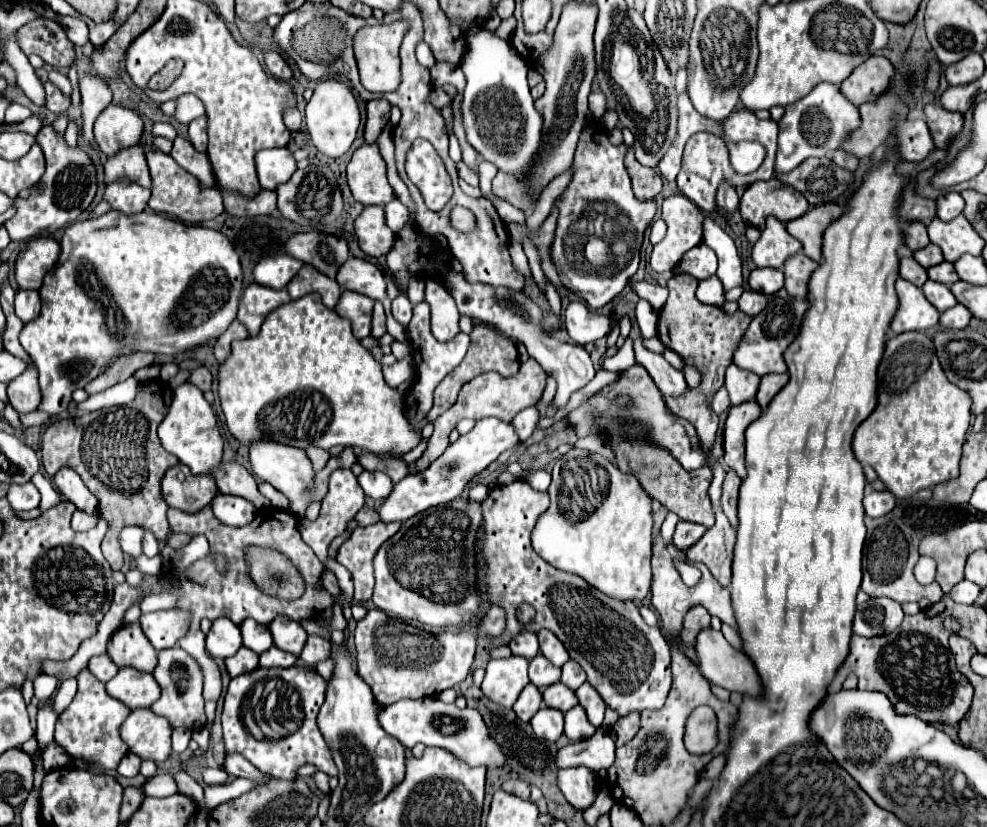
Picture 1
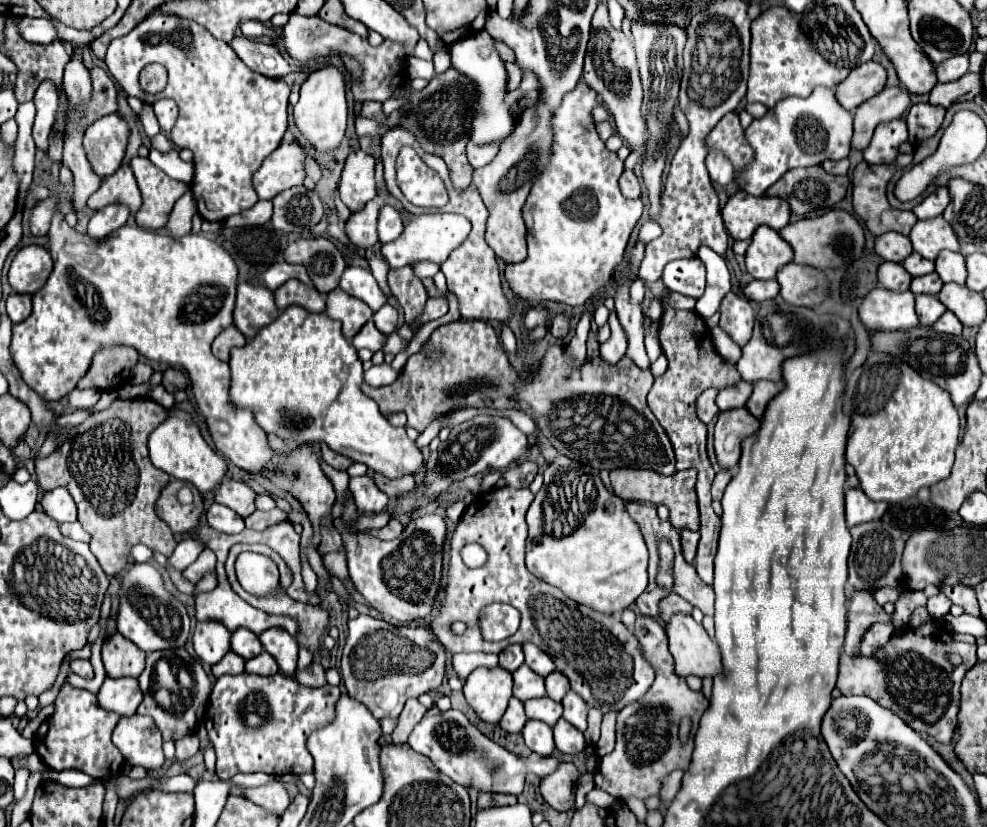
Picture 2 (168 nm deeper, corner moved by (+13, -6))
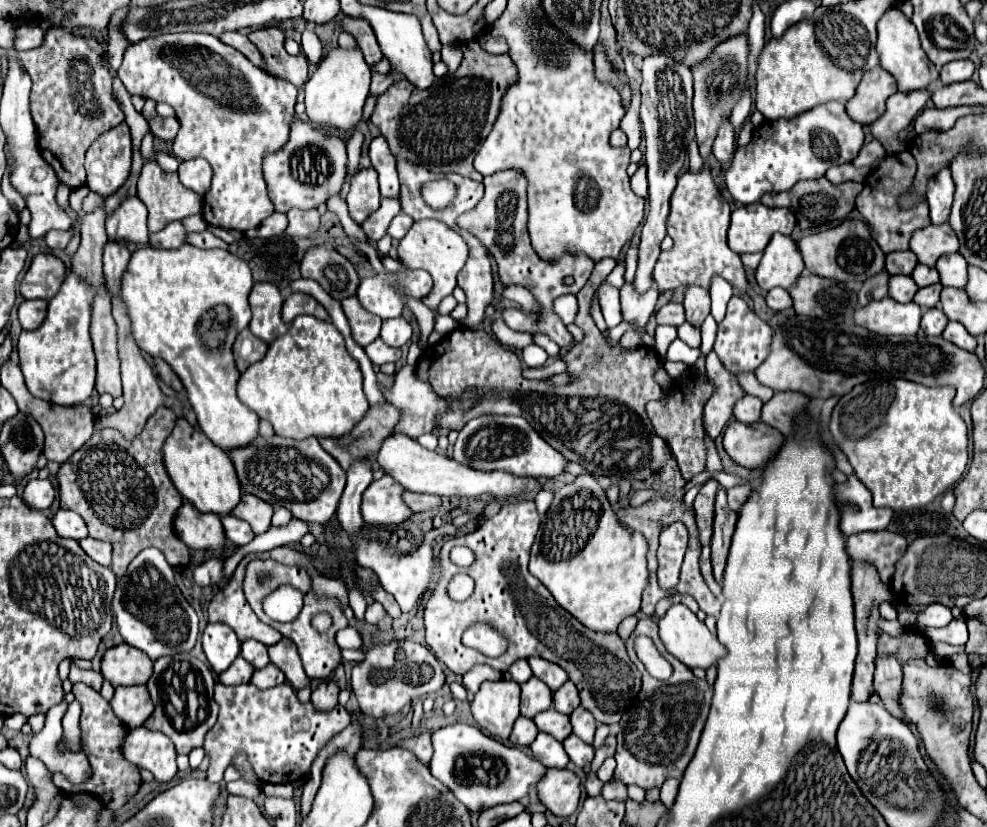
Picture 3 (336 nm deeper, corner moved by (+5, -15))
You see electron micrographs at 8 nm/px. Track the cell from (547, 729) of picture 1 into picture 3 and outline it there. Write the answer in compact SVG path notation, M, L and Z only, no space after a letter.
M545 732L537 734L531 744L531 750L533 756L547 768L565 768L569 762L569 756L563 752L563 744Z

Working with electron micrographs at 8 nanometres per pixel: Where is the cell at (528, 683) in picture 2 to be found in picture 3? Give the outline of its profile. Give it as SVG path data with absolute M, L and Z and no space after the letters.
M535 676L521 684L521 714L533 718L541 710L553 706L553 692L545 686L545 682L537 680Z

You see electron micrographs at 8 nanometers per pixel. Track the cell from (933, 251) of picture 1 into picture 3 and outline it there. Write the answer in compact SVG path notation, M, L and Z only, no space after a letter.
M917 264L917 268L913 270L911 278L915 280L915 284L919 288L923 288L923 286L931 286L931 284L939 282L939 272L937 272L937 268L929 268L925 264Z

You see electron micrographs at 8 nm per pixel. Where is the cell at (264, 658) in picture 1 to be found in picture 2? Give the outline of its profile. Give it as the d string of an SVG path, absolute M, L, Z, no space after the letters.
M261 653L245 663L245 673L255 673L255 675L275 675L279 671L275 659L269 653Z

